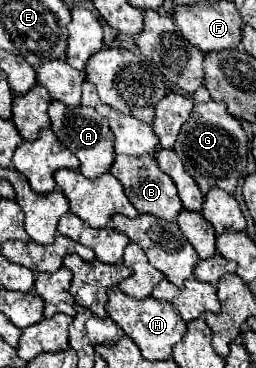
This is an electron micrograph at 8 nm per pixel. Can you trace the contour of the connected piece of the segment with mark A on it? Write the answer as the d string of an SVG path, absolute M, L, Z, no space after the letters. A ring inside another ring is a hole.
M57 100L49 106L49 118L51 118L51 130L55 136L63 142L65 148L69 148L81 162L79 172L87 178L99 178L111 170L111 164L115 162L115 150L113 150L113 134L109 130L109 124L95 108L89 106L65 106Z

